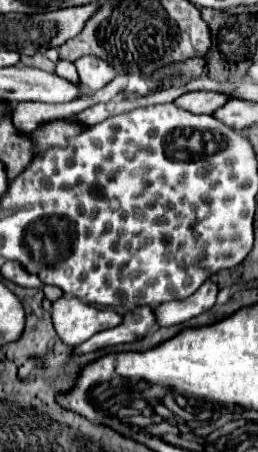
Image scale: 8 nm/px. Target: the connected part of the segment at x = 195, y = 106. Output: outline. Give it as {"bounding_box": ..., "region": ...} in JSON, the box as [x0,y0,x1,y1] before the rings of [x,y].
{"bounding_box":[174,91,226,113],"region":[[[190,91],[180,95],[174,105],[190,111],[190,113],[212,113],[216,111],[216,107],[226,103],[226,95],[222,93],[214,93],[214,91]]]}

